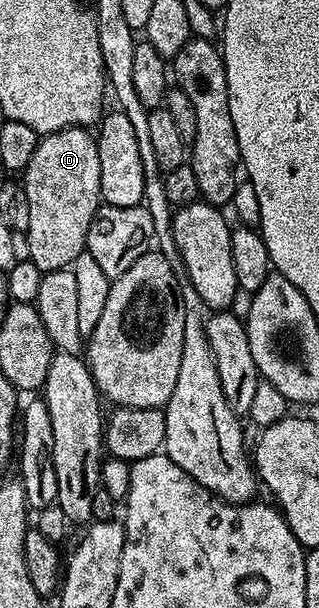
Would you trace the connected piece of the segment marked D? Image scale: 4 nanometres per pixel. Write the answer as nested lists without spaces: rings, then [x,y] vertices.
[[[64,127],[62,131],[40,136],[35,153],[31,153],[31,161],[27,161],[23,178],[25,207],[29,210],[29,224],[25,227],[25,243],[29,246],[28,262],[35,264],[43,273],[72,268],[75,257],[86,250],[87,229],[91,229],[91,221],[103,203],[96,138],[84,127]]]

